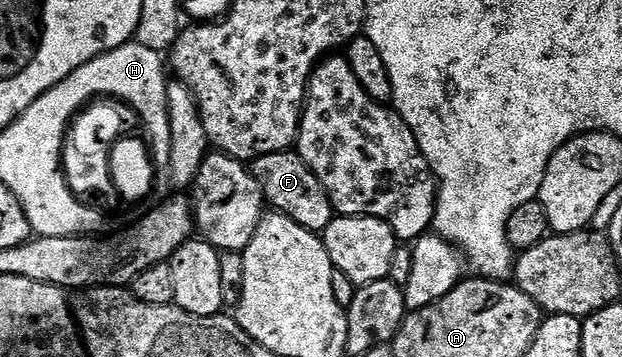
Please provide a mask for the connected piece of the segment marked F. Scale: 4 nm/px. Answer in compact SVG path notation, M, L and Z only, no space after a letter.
M296 151L257 157L251 163L251 172L259 183L266 202L276 212L295 219L295 223L307 227L312 233L318 235L324 234L325 228L333 222L335 210L323 183L319 183L311 167L303 163L303 159Z

